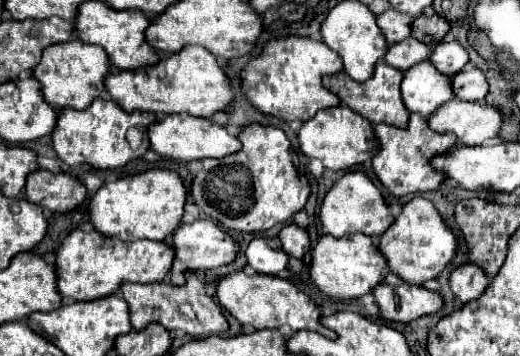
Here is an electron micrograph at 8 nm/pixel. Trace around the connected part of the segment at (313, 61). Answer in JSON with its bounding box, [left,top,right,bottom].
[242,36,342,120]

